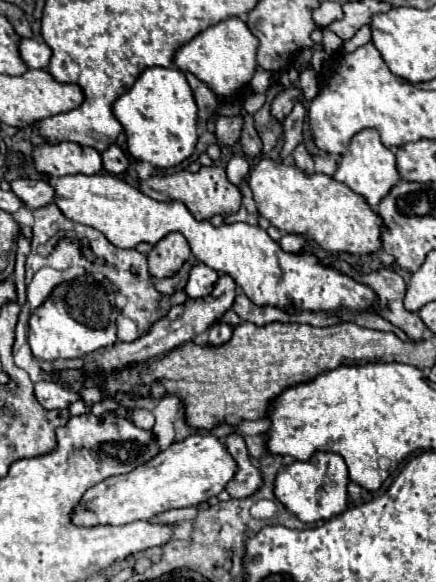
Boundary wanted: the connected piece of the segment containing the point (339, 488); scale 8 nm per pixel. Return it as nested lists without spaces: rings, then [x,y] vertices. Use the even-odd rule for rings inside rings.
[[[317,452],[307,462],[295,462],[283,468],[275,480],[277,500],[291,510],[301,522],[329,520],[347,508],[347,464],[335,452]]]

